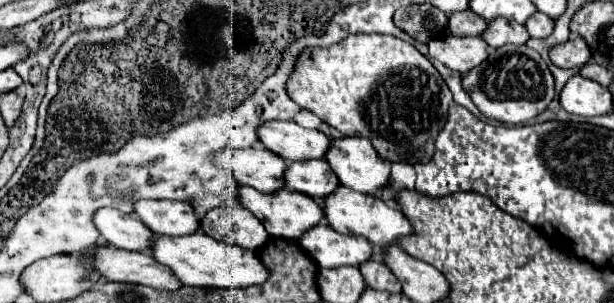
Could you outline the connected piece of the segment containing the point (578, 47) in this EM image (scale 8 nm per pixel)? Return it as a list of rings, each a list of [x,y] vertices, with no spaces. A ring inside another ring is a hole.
[[[577,36],[559,46],[553,46],[549,50],[549,58],[559,68],[581,68],[591,58],[591,52],[589,46],[583,42],[583,38]]]

